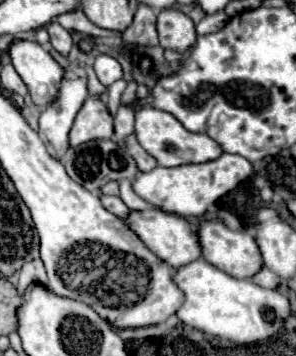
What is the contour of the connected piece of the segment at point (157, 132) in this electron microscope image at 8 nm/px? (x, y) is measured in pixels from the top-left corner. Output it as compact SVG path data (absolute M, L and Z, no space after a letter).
M141 108L135 112L135 138L143 146L145 152L149 152L159 166L181 166L189 162L207 162L215 160L221 154L221 148L217 142L213 142L205 134L193 134L183 128L183 124L171 116L169 112L157 110L157 108Z

